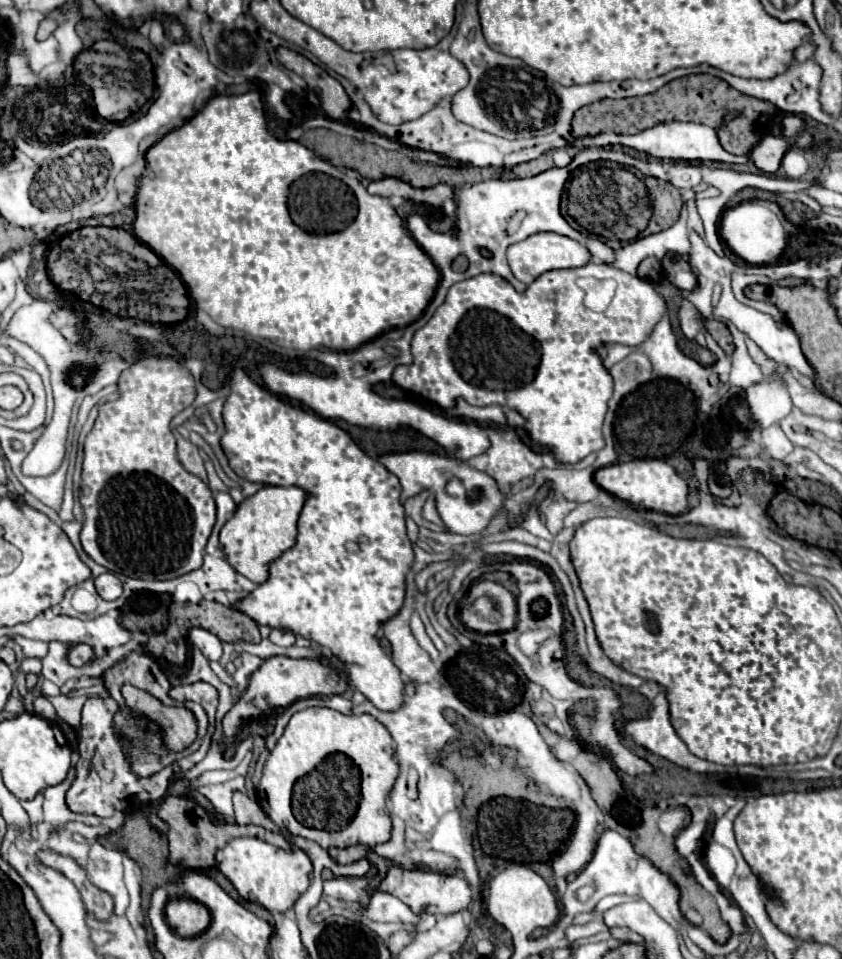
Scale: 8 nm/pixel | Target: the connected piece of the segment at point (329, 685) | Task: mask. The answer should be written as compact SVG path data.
M271 657L261 663L261 667L249 675L249 685L243 697L233 705L233 709L223 717L223 737L225 741L235 737L243 724L269 715L275 707L289 707L291 703L315 697L315 695L341 695L347 689L347 681L339 675L337 667L327 667L319 659L291 659L291 657Z

